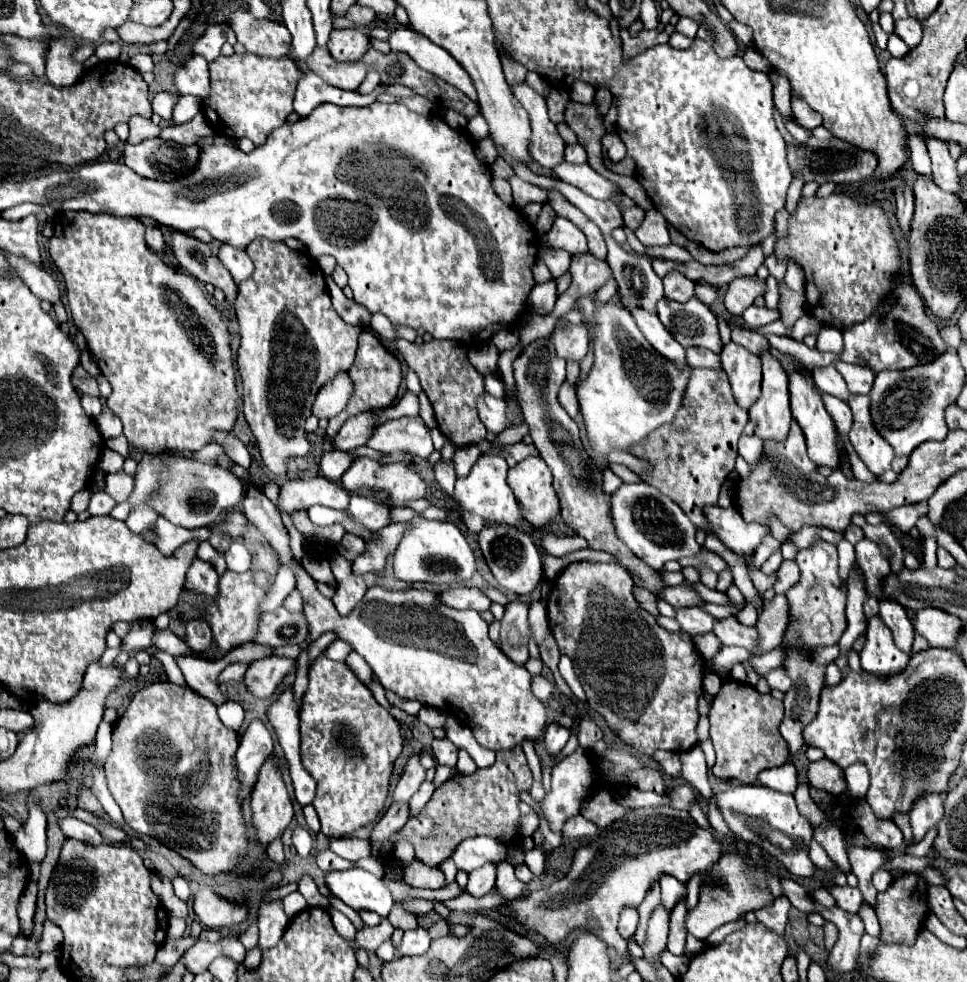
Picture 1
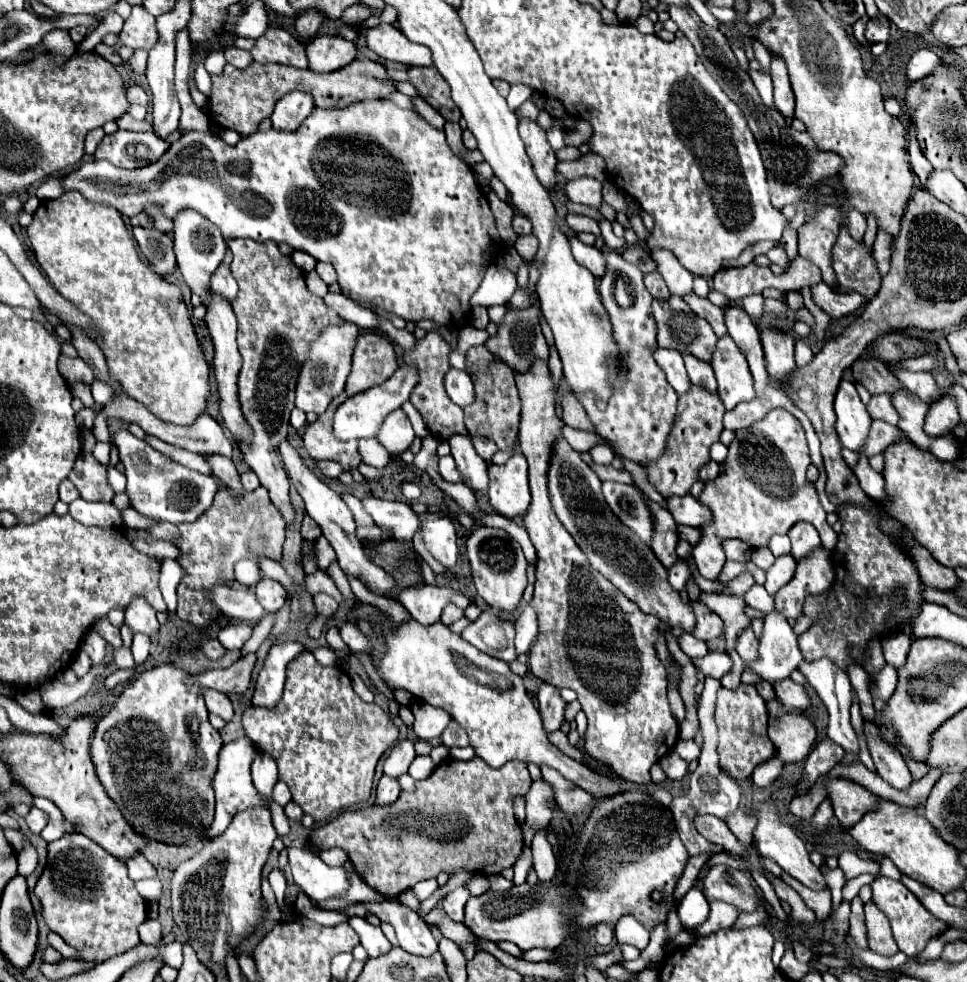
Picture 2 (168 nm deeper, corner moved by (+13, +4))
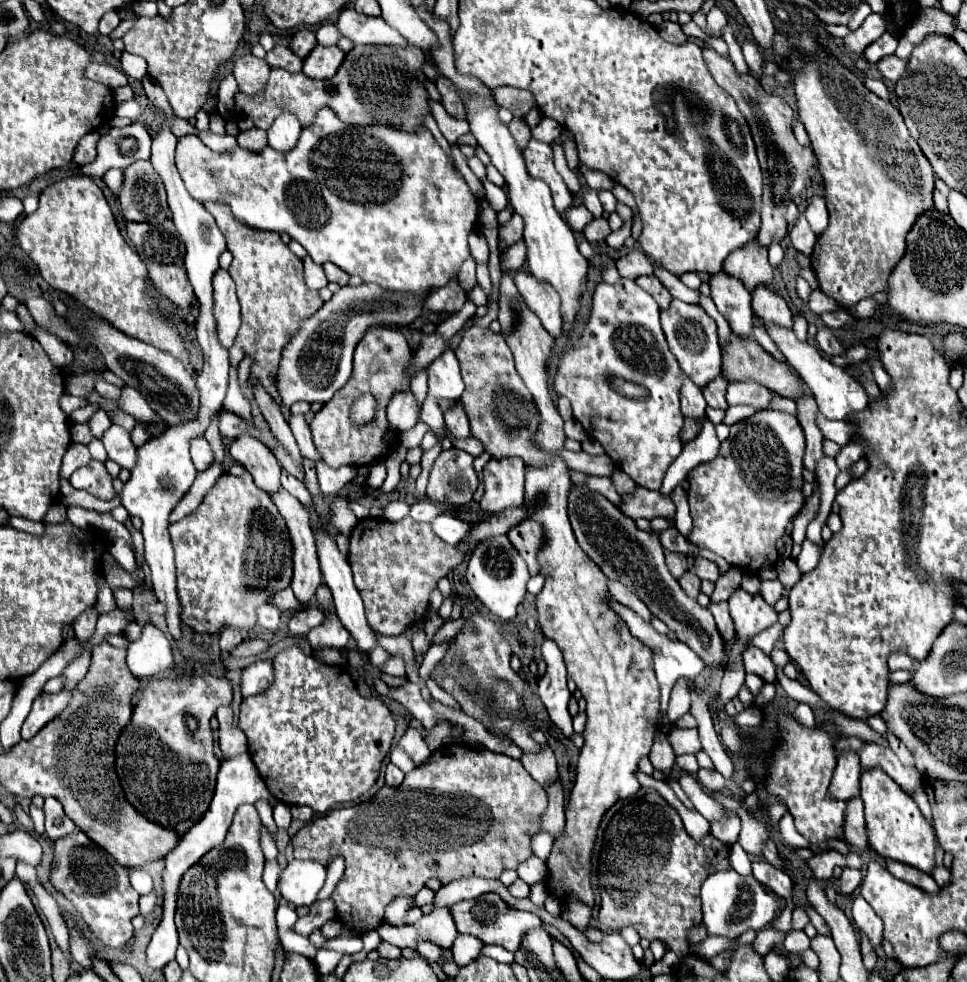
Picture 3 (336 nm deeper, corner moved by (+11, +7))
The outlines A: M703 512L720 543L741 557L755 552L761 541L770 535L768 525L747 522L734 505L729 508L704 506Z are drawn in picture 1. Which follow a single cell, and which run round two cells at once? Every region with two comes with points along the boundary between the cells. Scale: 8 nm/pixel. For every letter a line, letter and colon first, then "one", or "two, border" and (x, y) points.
A: one

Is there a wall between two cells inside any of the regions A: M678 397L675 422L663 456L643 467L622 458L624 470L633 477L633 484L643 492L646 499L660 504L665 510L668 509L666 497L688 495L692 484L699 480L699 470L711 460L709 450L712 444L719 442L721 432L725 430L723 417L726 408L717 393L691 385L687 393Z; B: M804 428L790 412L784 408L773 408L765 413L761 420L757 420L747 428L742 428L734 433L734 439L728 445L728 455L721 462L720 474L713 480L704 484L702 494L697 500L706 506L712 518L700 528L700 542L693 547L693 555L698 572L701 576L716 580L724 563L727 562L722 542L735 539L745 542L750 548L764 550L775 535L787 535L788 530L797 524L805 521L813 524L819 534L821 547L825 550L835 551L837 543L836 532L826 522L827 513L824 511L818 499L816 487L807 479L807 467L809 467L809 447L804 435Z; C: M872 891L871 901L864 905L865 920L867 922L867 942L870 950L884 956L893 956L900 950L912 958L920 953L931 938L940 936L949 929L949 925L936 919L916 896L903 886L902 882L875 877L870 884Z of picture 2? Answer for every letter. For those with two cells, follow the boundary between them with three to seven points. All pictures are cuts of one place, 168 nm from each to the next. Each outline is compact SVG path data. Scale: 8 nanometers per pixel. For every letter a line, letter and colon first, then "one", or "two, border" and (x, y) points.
A: two, border (643, 467), (646, 479), (665, 497)
B: one
C: two, border (870, 901), (887, 918), (891, 935), (899, 949)

